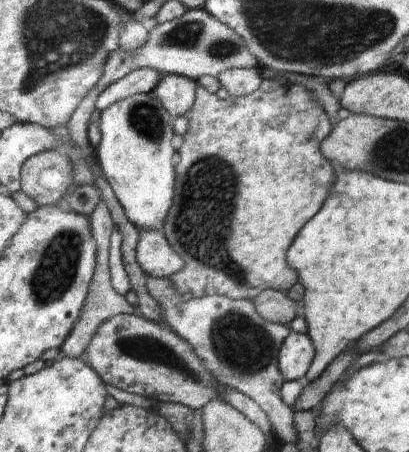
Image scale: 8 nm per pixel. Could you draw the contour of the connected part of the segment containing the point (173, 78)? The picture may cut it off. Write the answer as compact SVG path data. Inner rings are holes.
M166 74L155 87L160 103L164 104L172 115L188 115L195 100L196 81L178 74Z

